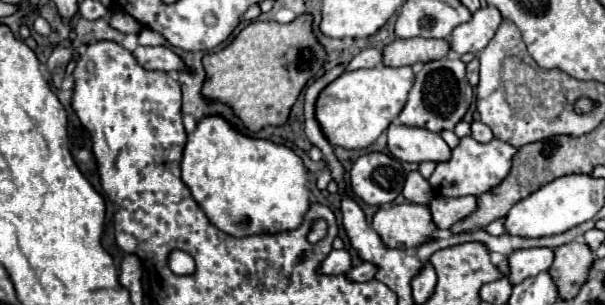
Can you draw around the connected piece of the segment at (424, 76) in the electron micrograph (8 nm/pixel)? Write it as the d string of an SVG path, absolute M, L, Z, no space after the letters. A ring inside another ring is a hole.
M438 59L424 63L416 73L416 83L408 93L408 101L398 115L400 123L410 127L424 127L428 131L440 133L442 129L454 129L454 125L464 117L472 103L472 85L466 79L466 65L460 59Z

